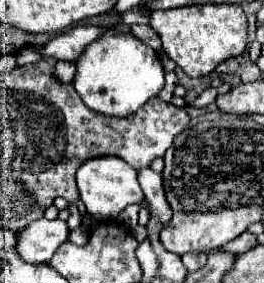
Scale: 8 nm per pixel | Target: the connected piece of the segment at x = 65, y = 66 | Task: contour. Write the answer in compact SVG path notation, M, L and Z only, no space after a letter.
M58 61L58 65L56 65L56 75L58 75L58 79L60 79L62 83L72 81L74 73L76 73L76 63L74 63L74 61Z

